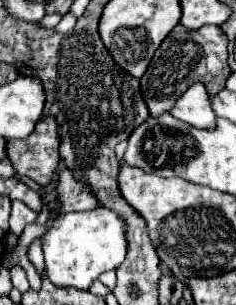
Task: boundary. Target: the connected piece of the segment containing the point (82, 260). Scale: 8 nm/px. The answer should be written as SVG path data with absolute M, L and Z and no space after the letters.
M96 207L82 213L58 215L52 227L42 235L46 275L56 287L88 289L100 273L116 269L126 255L124 221L110 209Z

